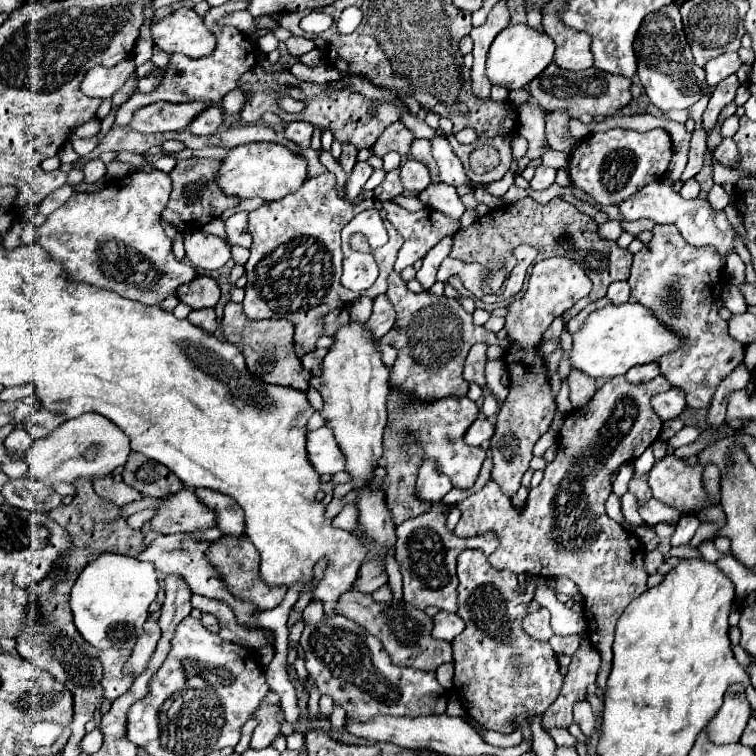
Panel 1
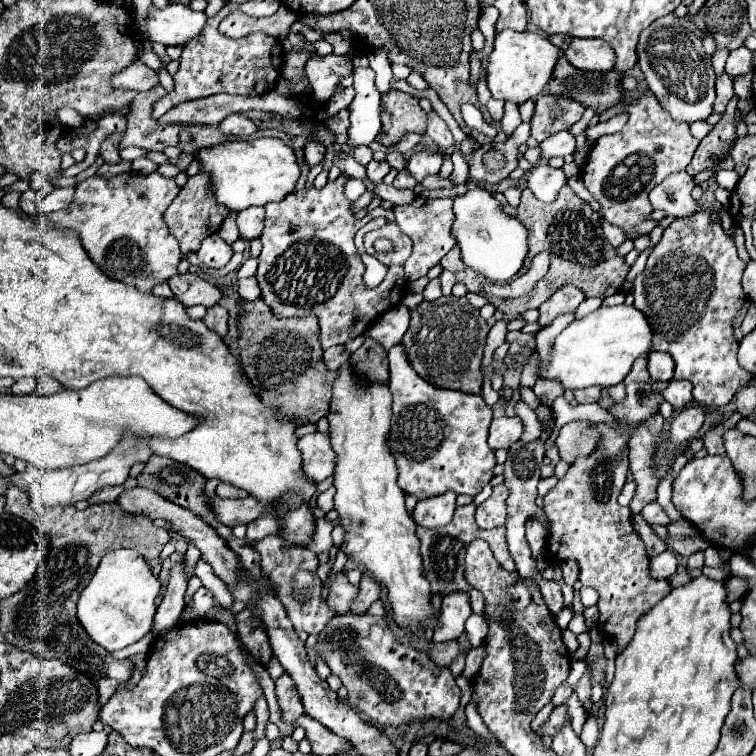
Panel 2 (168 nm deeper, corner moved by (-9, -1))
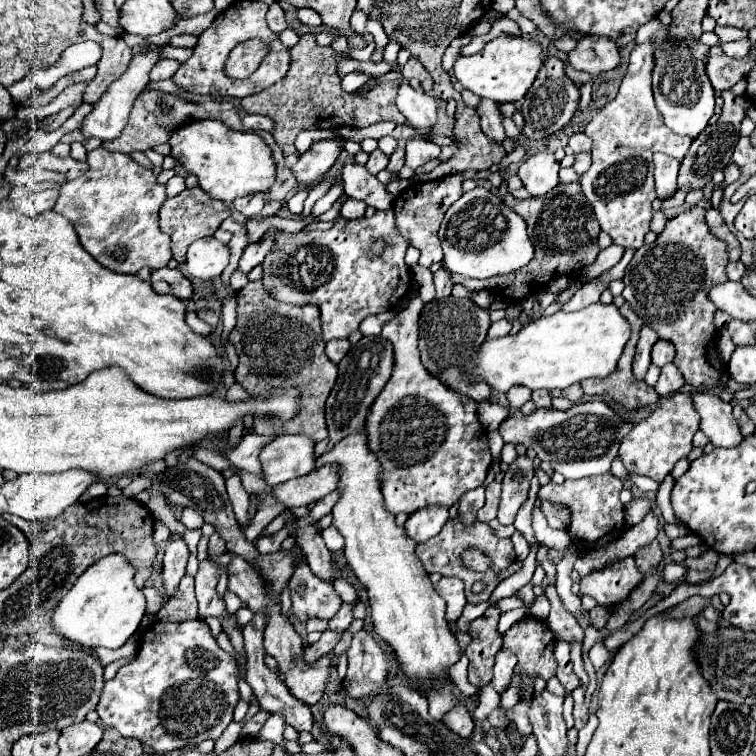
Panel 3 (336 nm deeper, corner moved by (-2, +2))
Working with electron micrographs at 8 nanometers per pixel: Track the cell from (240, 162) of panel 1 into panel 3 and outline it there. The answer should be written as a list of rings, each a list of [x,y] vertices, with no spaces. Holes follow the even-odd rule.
[[[198,119],[184,123],[170,133],[168,143],[170,155],[190,175],[198,177],[200,187],[212,199],[226,201],[226,205],[244,193],[268,191],[276,179],[276,165],[264,139],[250,131],[234,131],[218,119]]]

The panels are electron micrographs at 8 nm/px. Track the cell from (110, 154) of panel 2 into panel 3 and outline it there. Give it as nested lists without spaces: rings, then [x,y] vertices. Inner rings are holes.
[[[156,45],[156,47],[148,49],[148,51],[134,53],[134,57],[132,57],[132,61],[130,61],[130,65],[126,69],[126,73],[106,89],[106,93],[92,105],[92,111],[84,117],[84,121],[80,125],[80,131],[82,131],[84,137],[88,137],[88,139],[90,137],[98,137],[102,141],[108,141],[108,139],[114,139],[114,137],[118,137],[122,133],[124,125],[128,123],[128,113],[130,113],[130,109],[134,105],[134,99],[148,85],[148,81],[150,81],[150,77],[148,77],[150,69],[160,61],[162,49],[164,49],[164,45]]]

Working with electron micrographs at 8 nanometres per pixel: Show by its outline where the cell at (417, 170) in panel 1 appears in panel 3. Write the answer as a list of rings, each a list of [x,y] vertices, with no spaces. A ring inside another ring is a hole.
[[[410,139],[406,143],[406,165],[410,169],[422,167],[438,157],[440,157],[440,147],[430,139]]]

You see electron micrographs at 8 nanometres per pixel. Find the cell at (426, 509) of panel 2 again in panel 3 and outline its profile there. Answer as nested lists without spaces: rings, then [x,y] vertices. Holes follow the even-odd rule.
[[[422,509],[420,513],[414,513],[408,517],[404,529],[410,539],[416,543],[424,543],[438,535],[448,521],[448,509]]]

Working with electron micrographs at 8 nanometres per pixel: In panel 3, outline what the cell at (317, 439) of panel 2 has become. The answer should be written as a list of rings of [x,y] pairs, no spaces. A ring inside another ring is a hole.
[[[300,435],[272,439],[268,445],[264,445],[258,457],[264,471],[264,481],[270,487],[304,477],[314,469],[314,445],[308,441],[308,437]]]

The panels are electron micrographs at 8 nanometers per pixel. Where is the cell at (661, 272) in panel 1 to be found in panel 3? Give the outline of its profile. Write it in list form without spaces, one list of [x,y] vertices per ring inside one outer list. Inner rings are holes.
[[[694,207],[670,219],[664,231],[658,235],[654,249],[644,245],[642,249],[634,253],[632,261],[626,267],[626,275],[624,275],[626,289],[622,291],[622,297],[632,305],[634,313],[640,315],[642,321],[648,321],[652,329],[656,329],[660,339],[668,339],[674,343],[676,347],[674,365],[680,369],[686,383],[692,385],[694,389],[716,387],[718,379],[724,373],[728,373],[724,361],[718,357],[718,351],[716,351],[716,335],[714,335],[716,327],[712,323],[716,307],[712,305],[712,301],[708,301],[708,289],[712,285],[718,285],[720,281],[728,281],[724,273],[724,265],[728,263],[728,253],[726,253],[726,243],[716,239],[710,233],[704,215],[706,215],[706,209]]]

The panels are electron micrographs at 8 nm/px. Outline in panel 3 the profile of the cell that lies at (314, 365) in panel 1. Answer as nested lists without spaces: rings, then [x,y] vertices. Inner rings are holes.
[[[332,339],[326,343],[326,355],[332,363],[340,363],[340,359],[348,353],[350,341],[348,339]]]

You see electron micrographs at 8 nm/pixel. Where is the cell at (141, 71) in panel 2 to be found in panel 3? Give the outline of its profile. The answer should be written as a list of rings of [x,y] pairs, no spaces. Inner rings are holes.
[[[162,59],[154,69],[150,71],[150,81],[160,81],[160,79],[170,79],[180,67],[180,61],[174,59]]]

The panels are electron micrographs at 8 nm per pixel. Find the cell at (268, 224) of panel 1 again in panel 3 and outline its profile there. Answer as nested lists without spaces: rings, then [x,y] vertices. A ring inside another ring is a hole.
[[[388,209],[378,211],[374,217],[362,217],[356,221],[338,217],[336,225],[330,231],[270,231],[270,235],[276,239],[276,245],[262,263],[262,283],[272,295],[278,297],[278,301],[294,305],[318,303],[322,311],[324,341],[344,339],[358,329],[362,319],[392,309],[398,303],[398,299],[402,299],[404,293],[410,291],[412,273],[410,267],[406,267],[404,263],[408,243],[398,233],[394,221],[394,211]],[[378,237],[384,241],[386,247],[380,257],[374,257],[370,253],[370,245]]]

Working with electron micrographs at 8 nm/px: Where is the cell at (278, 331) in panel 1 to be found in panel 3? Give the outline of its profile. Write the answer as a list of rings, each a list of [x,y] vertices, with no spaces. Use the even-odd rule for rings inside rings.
[[[250,281],[236,295],[238,323],[230,333],[230,343],[236,347],[240,365],[234,371],[236,381],[250,393],[262,393],[272,387],[302,387],[302,409],[292,421],[256,419],[252,431],[256,435],[306,435],[314,443],[326,439],[324,405],[330,389],[336,383],[336,365],[328,361],[320,329],[320,309],[316,305],[292,305],[276,301],[262,285],[262,281]]]

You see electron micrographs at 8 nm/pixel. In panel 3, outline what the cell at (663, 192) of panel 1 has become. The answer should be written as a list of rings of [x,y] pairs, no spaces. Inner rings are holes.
[[[654,153],[654,177],[656,177],[656,193],[660,199],[666,199],[676,191],[676,177],[680,161],[668,157],[664,153]]]

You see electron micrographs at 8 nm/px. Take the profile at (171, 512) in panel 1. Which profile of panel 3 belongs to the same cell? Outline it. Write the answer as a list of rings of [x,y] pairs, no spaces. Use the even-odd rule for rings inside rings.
[[[324,465],[318,471],[312,471],[310,475],[272,487],[272,493],[278,501],[282,501],[290,509],[322,499],[324,495],[332,493],[338,487],[338,481],[340,481],[340,467]]]

